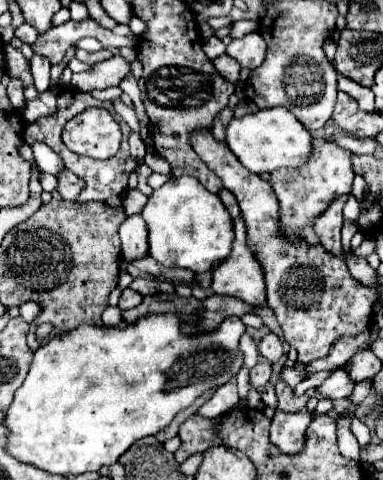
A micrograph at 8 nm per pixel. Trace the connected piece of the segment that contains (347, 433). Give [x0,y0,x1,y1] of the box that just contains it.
[339,412,361,464]

